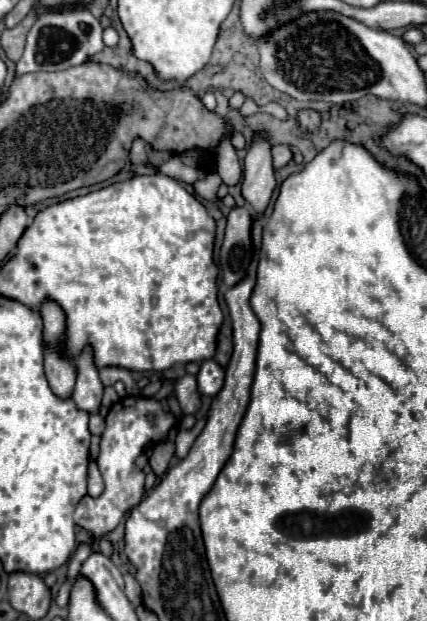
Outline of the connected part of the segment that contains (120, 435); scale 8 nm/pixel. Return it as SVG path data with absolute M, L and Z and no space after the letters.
M127 396L111 406L105 418L105 432L101 434L99 442L99 472L105 482L105 490L101 496L91 498L85 494L73 512L73 522L93 536L107 536L121 518L135 508L145 496L145 472L137 468L135 460L143 454L149 444L155 444L167 436L173 420L163 412L161 402L143 396Z

